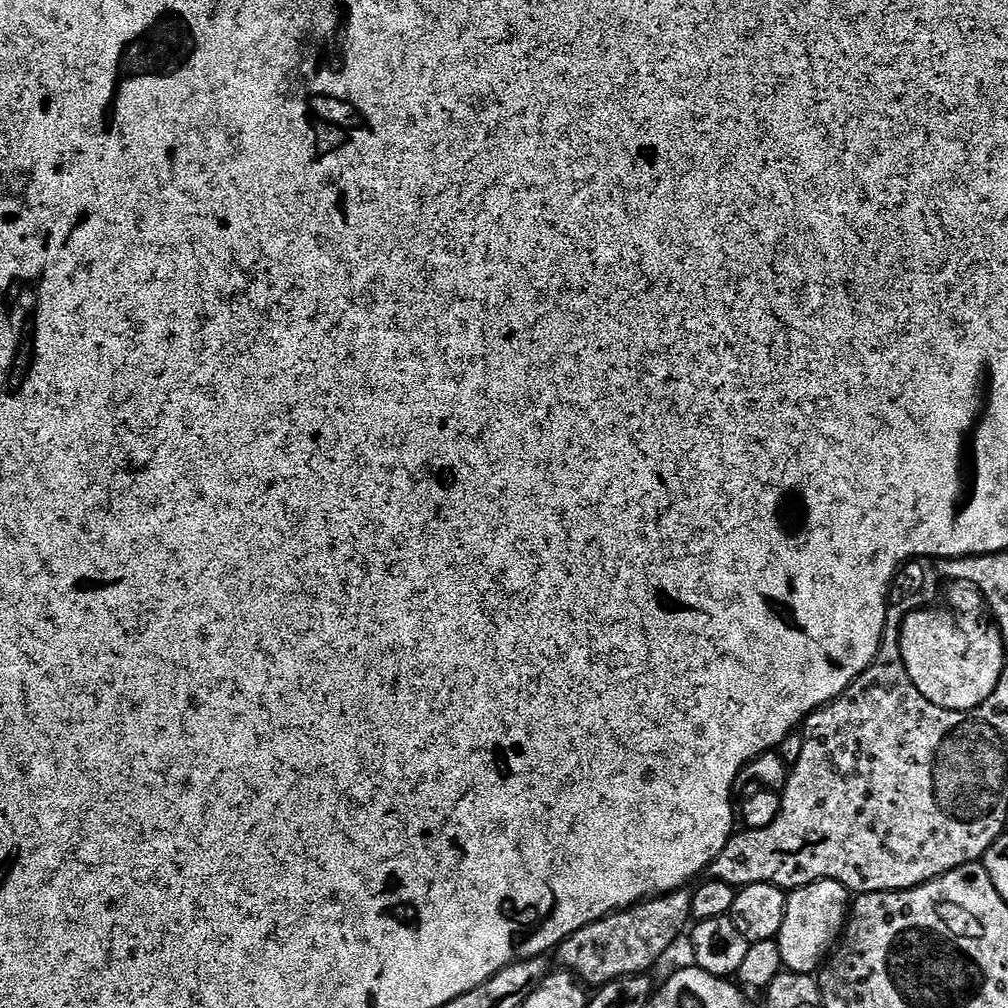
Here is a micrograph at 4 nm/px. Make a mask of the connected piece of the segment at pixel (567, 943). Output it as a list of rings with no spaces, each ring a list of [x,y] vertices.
[[[687,887],[677,888],[663,896],[641,900],[631,908],[622,908],[590,926],[582,926],[582,930],[567,936],[555,949],[554,957],[560,963],[557,965],[588,986],[603,986],[612,980],[621,980],[623,976],[651,973],[664,952],[670,951],[672,943],[683,934],[684,927],[685,932],[689,927],[691,901],[692,893]]]

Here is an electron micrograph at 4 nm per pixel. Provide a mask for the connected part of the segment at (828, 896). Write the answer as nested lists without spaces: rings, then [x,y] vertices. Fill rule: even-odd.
[[[816,880],[788,896],[780,932],[775,938],[781,965],[790,972],[815,973],[839,941],[850,911],[850,893],[837,880]]]

